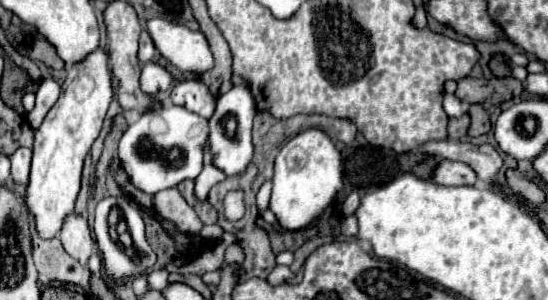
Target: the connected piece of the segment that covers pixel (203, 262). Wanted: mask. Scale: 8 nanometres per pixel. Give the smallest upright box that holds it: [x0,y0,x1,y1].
[165,232,237,276]

